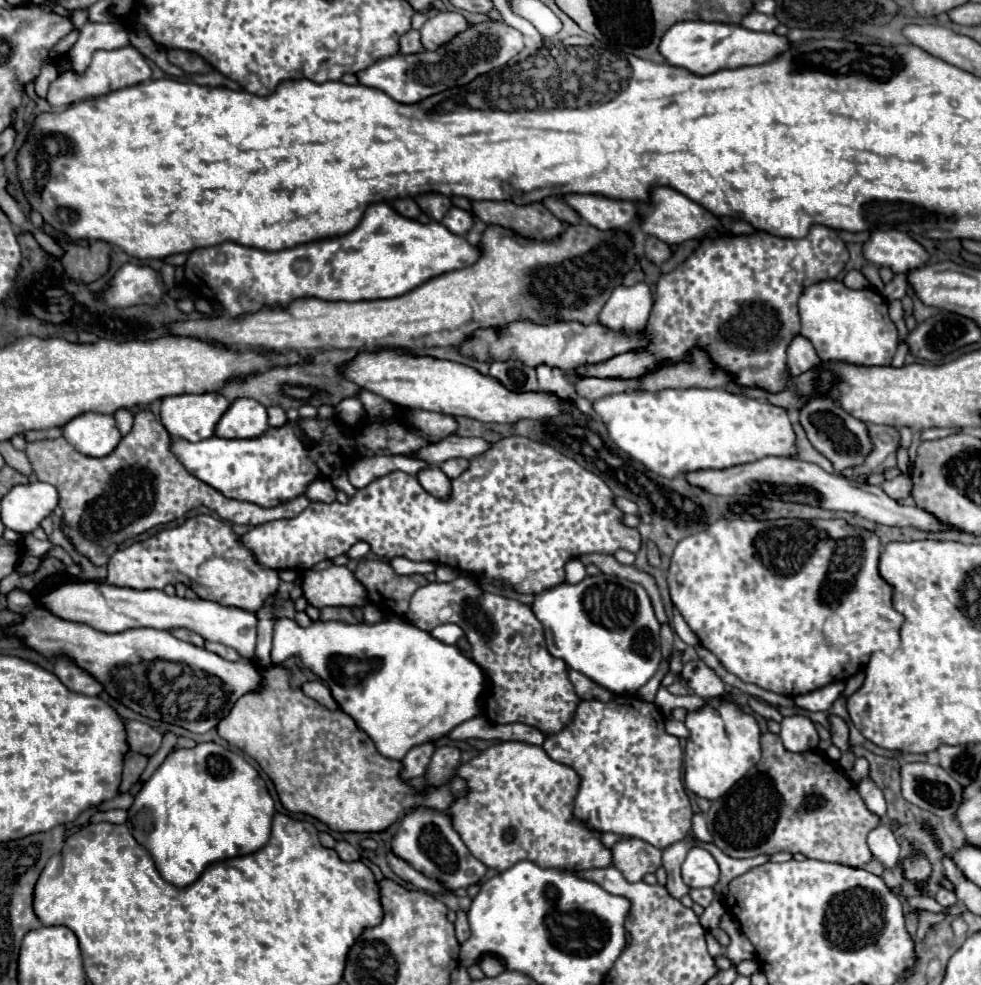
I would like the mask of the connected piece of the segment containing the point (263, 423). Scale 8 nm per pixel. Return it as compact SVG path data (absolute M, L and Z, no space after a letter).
M236 399L224 417L220 417L220 425L216 425L216 437L224 439L248 439L258 437L268 427L266 407L252 399Z

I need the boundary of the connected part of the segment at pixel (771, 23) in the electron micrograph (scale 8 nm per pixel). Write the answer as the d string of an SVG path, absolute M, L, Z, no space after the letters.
M750 13L742 21L742 27L752 31L774 31L778 25L780 21L776 21L776 17L768 17L764 13Z

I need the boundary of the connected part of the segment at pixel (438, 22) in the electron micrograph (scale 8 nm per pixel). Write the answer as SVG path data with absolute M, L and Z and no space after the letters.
M438 13L436 17L428 19L422 27L422 45L428 51L436 51L440 45L448 43L456 33L468 29L468 19L462 13Z

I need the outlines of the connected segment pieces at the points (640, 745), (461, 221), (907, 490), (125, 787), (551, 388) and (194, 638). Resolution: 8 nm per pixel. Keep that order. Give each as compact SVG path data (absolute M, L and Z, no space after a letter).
M632 695L616 697L608 703L582 701L572 723L558 735L548 737L542 749L550 759L572 767L578 773L580 789L574 801L574 817L588 829L636 837L658 849L666 849L680 841L684 833L690 833L692 807L682 785L682 749L678 737L664 731L664 715L654 707L654 703L646 703Z
M452 207L444 219L442 219L442 225L446 225L452 233L456 235L466 235L468 229L472 227L472 217L470 213L466 213L464 209L458 209L458 207Z
M898 475L892 481L884 481L882 489L888 493L888 497L892 497L894 501L902 501L906 497L912 495L912 479L910 475Z
M133 753L125 760L122 772L124 777L122 777L119 788L120 793L129 791L131 785L139 779L147 763L148 758L138 753Z
M540 365L540 369L536 369L538 373L538 383L542 391L548 393L556 393L562 399L576 399L576 389L572 389L572 383L568 381L568 377L564 377L564 373L560 373L560 369L548 369L548 365Z
M172 629L170 633L172 633L174 637L178 637L178 639L182 639L182 641L192 643L192 645L198 645L198 647L204 645L204 639L202 639L196 631L190 631L190 629Z

